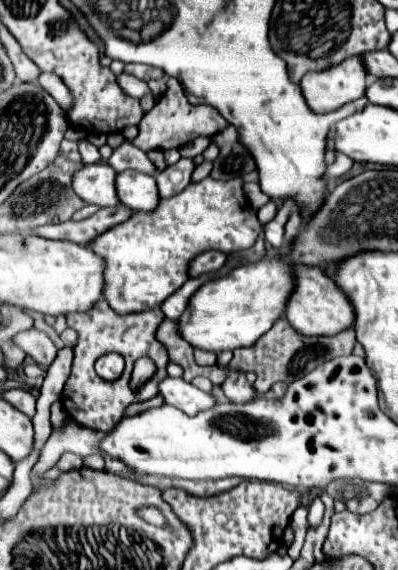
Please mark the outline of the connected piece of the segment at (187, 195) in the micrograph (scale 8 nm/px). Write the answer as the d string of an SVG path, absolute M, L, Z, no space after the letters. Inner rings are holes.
M206 176L200 182L188 184L180 194L170 196L168 200L162 200L160 206L154 212L134 212L124 224L118 224L98 236L90 248L104 256L106 260L106 302L118 312L118 314L130 314L130 312L142 312L146 308L162 306L162 302L172 296L190 276L188 268L190 262L200 254L209 250L217 250L226 254L239 252L250 248L258 234L262 230L262 224L254 216L244 190L242 180L214 180L212 176Z

